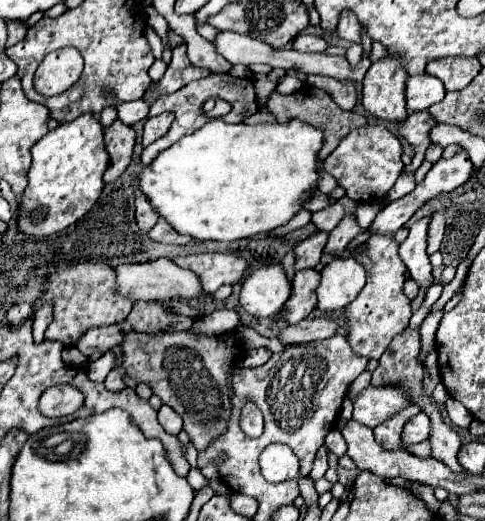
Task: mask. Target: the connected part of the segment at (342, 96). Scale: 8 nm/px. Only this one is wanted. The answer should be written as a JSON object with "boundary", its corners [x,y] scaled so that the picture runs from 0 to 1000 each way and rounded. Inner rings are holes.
{"boundary":[[[635,146],[635,161],[676,177],[705,211],[726,211],[734,200],[734,169],[726,161],[697,161],[693,154],[668,146]]]}

